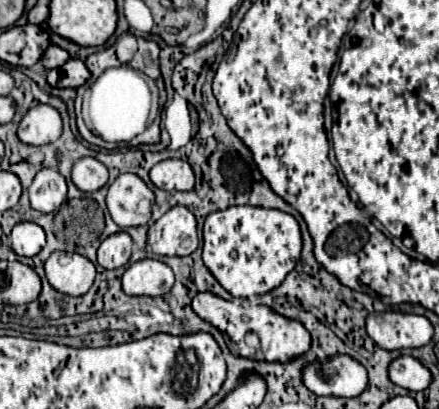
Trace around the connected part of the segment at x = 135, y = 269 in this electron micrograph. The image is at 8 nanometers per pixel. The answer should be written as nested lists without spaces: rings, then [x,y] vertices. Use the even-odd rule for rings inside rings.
[[[155,259],[137,261],[123,273],[123,291],[127,295],[163,297],[171,291],[173,283],[171,267]]]

